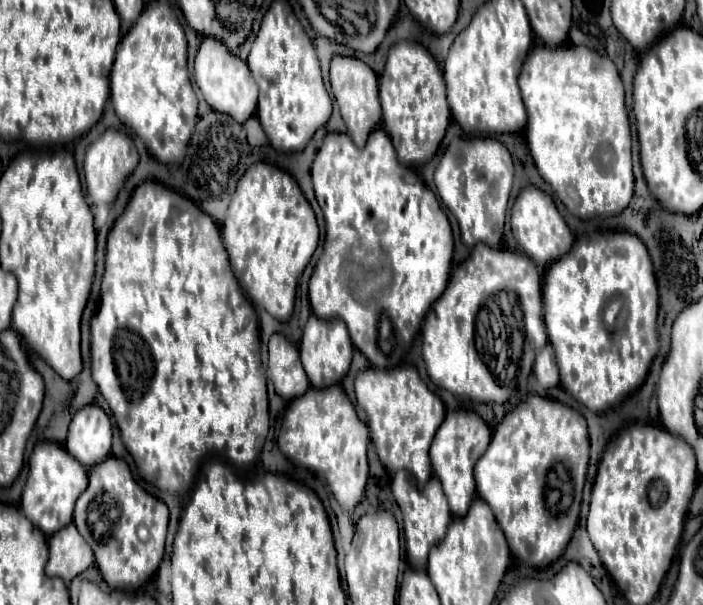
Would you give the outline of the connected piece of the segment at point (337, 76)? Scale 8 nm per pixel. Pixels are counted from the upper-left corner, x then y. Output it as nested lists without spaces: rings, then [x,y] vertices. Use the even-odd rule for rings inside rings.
[[[333,56],[331,60],[331,90],[339,104],[341,118],[347,126],[347,134],[351,140],[363,148],[367,142],[367,136],[377,128],[381,122],[381,104],[379,104],[379,92],[377,92],[377,74],[361,60],[349,58],[349,56]]]

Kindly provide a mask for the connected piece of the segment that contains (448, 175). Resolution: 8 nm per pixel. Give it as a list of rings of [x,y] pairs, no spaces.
[[[453,140],[435,170],[435,186],[441,202],[457,218],[461,240],[473,248],[483,242],[497,248],[503,236],[505,212],[513,182],[513,162],[509,150],[499,140]]]

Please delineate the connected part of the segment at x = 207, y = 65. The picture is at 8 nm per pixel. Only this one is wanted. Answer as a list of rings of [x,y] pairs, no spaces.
[[[203,38],[195,58],[195,82],[213,110],[231,116],[239,124],[249,120],[257,110],[257,86],[251,78],[251,70],[221,42],[215,42],[215,38]]]

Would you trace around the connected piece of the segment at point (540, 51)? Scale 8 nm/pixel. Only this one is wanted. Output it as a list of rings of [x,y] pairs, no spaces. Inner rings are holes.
[[[535,46],[523,64],[523,70],[519,76],[519,88],[521,88],[521,96],[523,96],[523,102],[527,108],[527,116],[529,116],[529,120],[527,120],[529,152],[535,160],[535,166],[539,170],[541,178],[555,190],[555,194],[559,196],[559,200],[563,202],[567,212],[577,216],[579,220],[621,214],[633,196],[633,172],[631,172],[631,130],[629,130],[629,118],[627,118],[627,108],[625,108],[625,92],[623,92],[623,82],[619,78],[615,64],[609,58],[603,58],[603,56],[595,54],[593,50],[587,50],[587,46],[559,46],[555,50],[551,50],[549,46]]]

